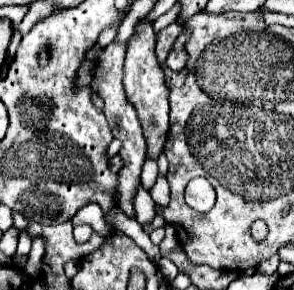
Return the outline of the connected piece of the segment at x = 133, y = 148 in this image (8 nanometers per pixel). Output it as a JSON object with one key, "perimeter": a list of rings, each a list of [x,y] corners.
{"perimeter":[[[113,41],[109,43],[101,53],[99,53],[99,59],[97,59],[97,67],[93,71],[93,79],[91,79],[91,91],[95,91],[105,107],[103,107],[103,113],[109,121],[109,127],[111,127],[111,133],[115,139],[123,141],[123,157],[127,161],[127,165],[121,169],[118,173],[118,196],[119,207],[121,211],[127,215],[127,217],[135,217],[135,209],[133,209],[133,193],[137,193],[137,185],[140,182],[140,175],[143,167],[143,159],[145,159],[145,139],[143,139],[143,133],[141,133],[141,125],[137,121],[137,115],[133,111],[133,105],[127,101],[125,97],[125,89],[123,89],[123,57],[125,57],[125,43],[119,43],[119,41]]]}

